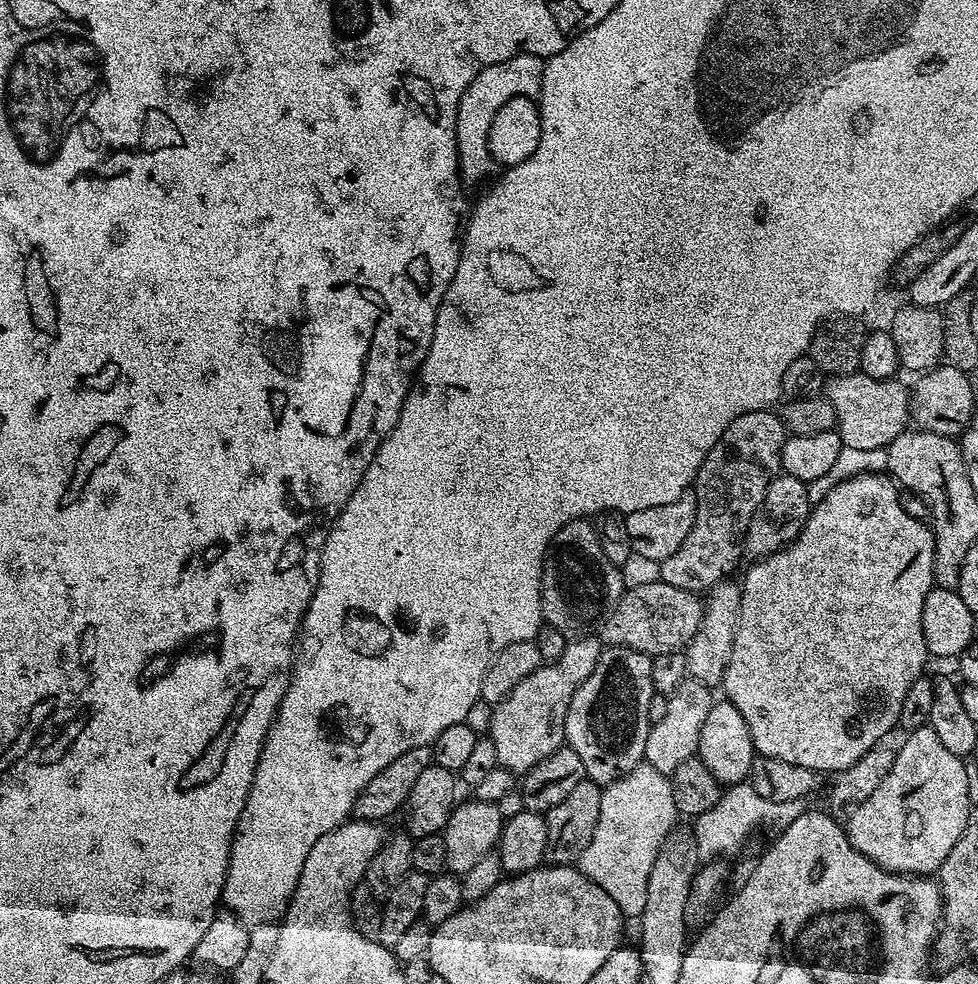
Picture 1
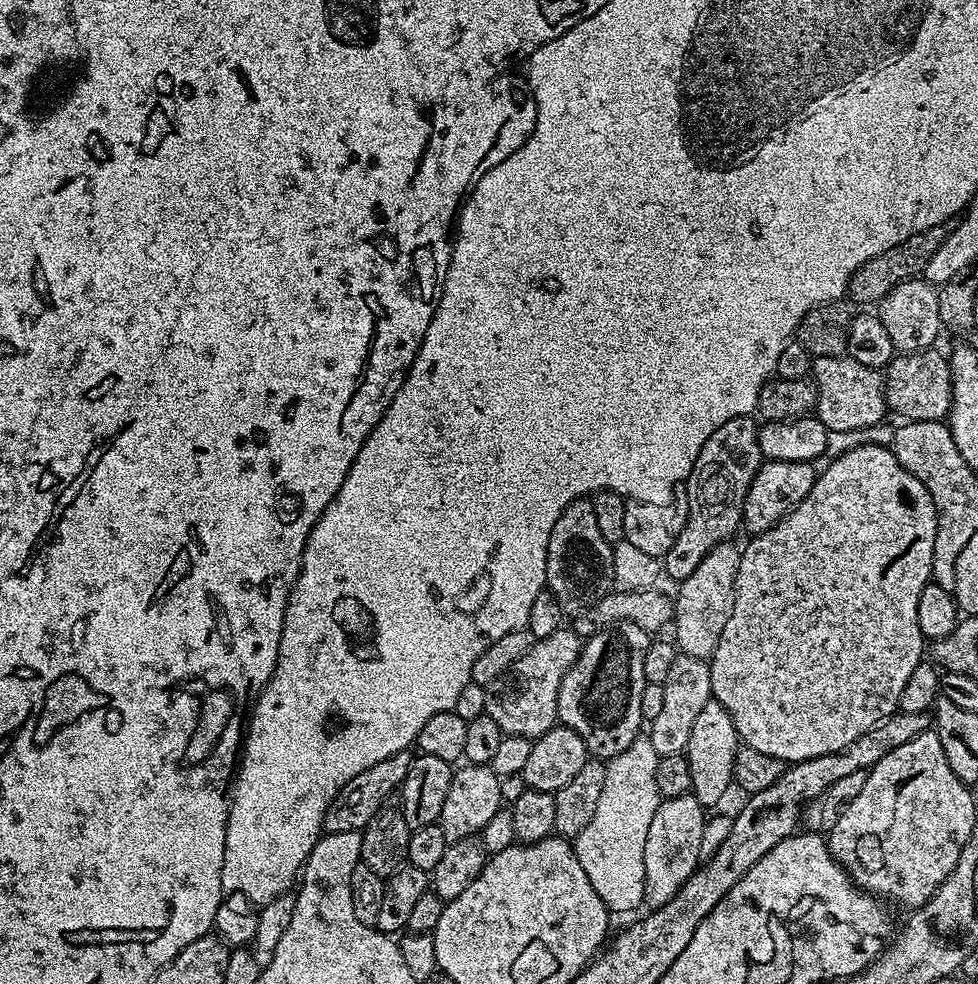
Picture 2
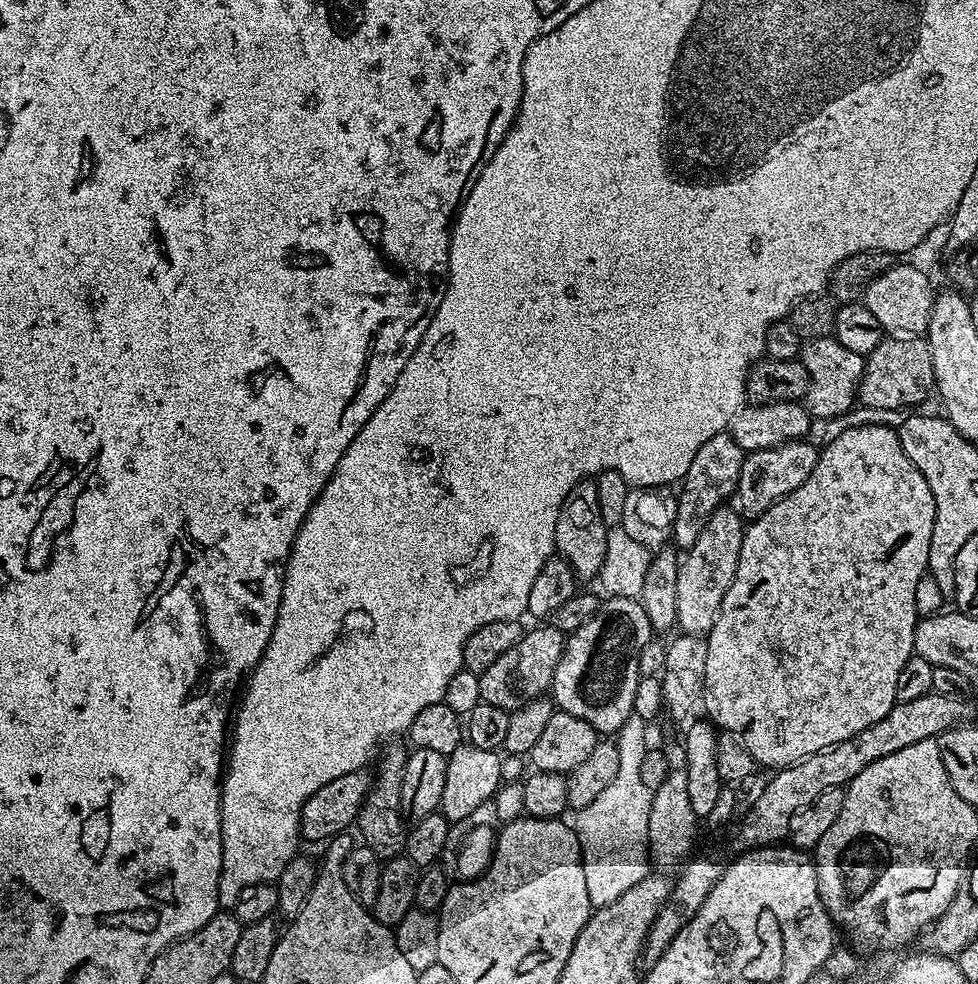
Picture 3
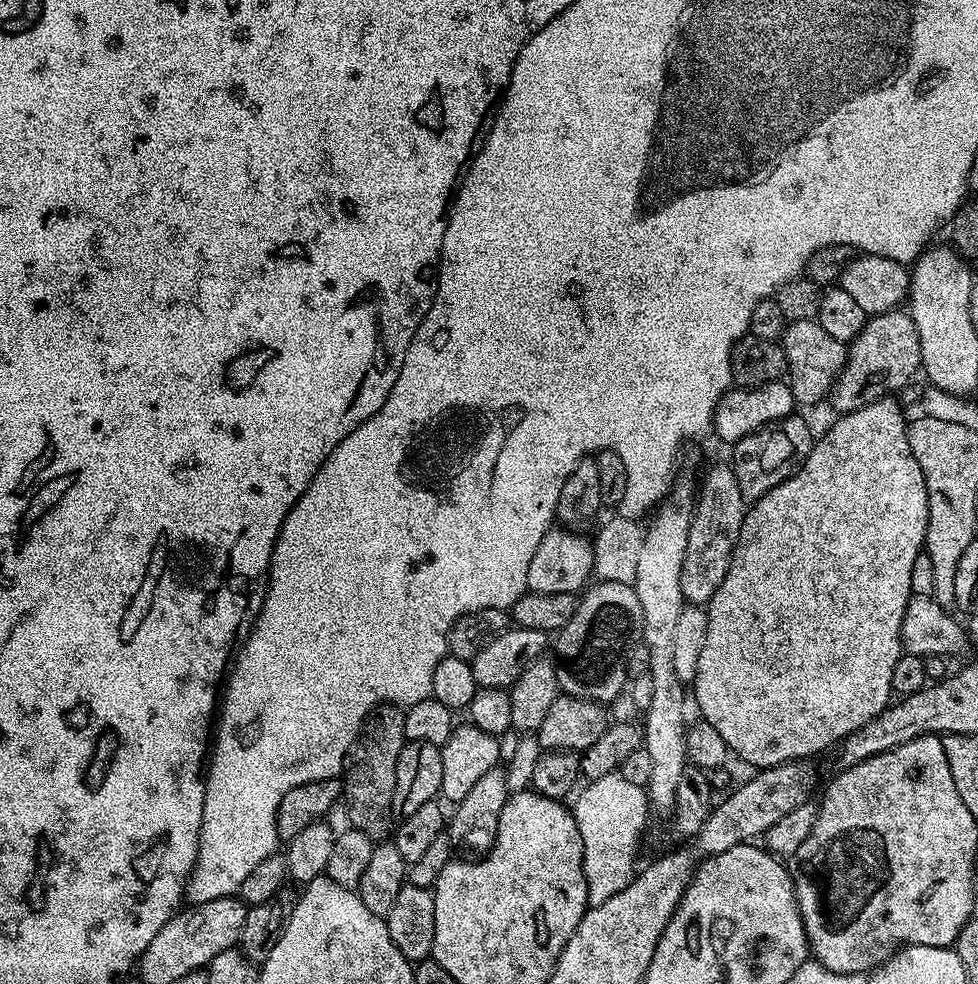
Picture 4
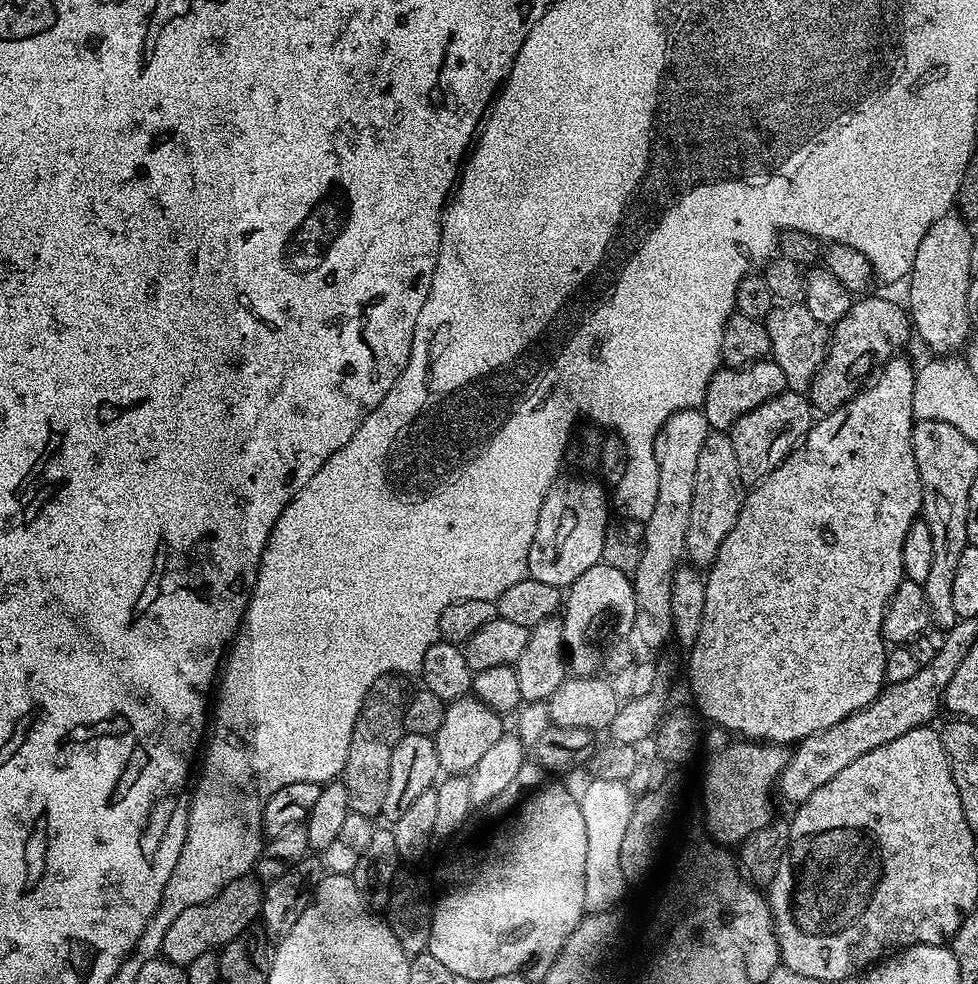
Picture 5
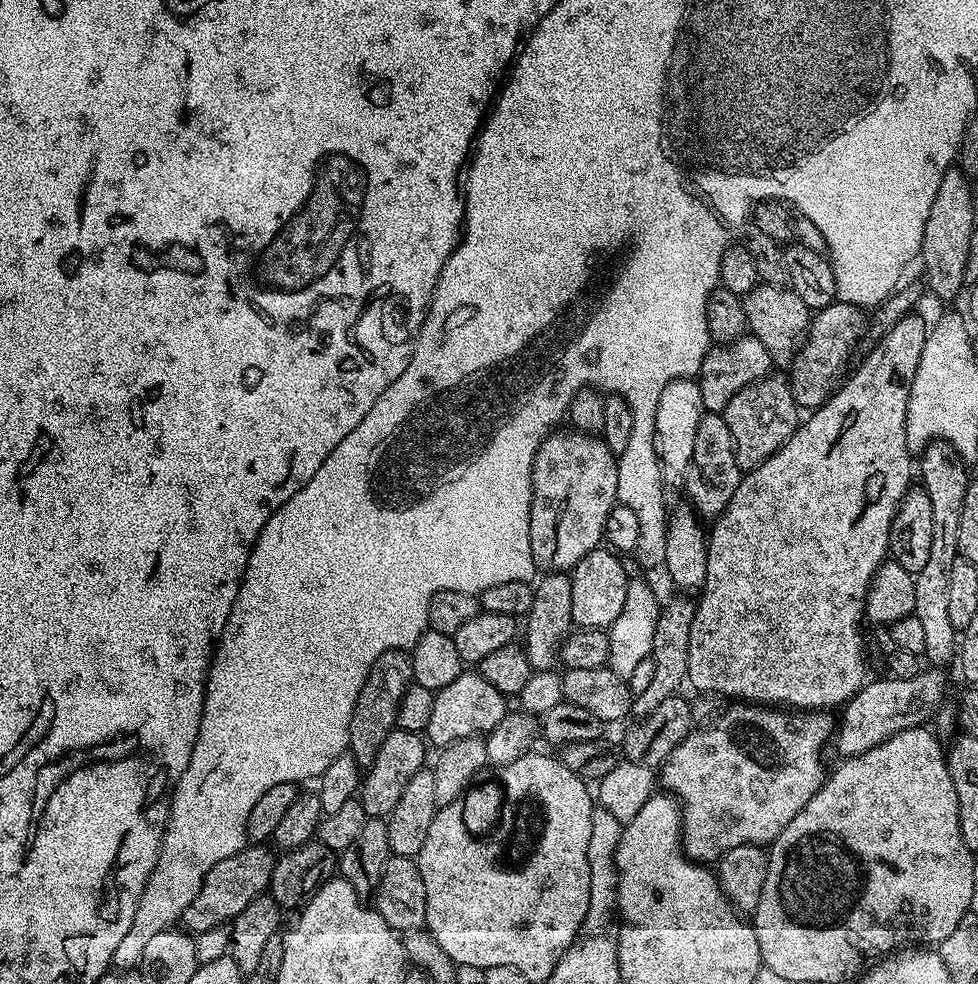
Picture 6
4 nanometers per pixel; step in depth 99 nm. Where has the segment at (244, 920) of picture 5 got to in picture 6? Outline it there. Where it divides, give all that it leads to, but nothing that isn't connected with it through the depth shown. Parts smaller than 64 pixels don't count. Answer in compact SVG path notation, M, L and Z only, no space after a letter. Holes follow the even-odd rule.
M252 844L245 846L238 854L230 854L230 858L222 858L222 862L218 862L212 867L210 874L206 874L202 890L198 890L198 898L194 898L194 902L190 902L190 906L184 911L183 927L189 933L199 934L215 927L231 925L236 916L242 914L242 910L246 910L250 902L254 902L254 898L269 891L277 862L277 857L272 856L271 851L273 849L264 844Z

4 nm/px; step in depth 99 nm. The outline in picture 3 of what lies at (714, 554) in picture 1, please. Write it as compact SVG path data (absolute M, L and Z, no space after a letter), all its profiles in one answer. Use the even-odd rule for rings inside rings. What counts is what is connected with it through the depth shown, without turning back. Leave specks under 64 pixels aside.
M727 431L719 432L717 436L710 438L710 442L705 442L702 450L694 454L694 462L690 462L690 470L686 470L679 485L680 492L678 491L676 496L676 521L670 540L671 543L677 544L677 549L686 550L694 546L708 516L735 493L745 455L744 449L738 446L738 442L734 442L734 438Z

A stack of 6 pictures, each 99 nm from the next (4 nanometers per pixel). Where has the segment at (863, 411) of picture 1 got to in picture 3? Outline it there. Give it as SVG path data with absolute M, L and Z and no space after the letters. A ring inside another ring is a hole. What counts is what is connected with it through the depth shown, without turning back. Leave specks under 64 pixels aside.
M828 335L828 336L820 336L817 338L817 340L810 341L809 344L807 341L807 343L805 343L803 347L801 347L798 359L800 364L806 368L806 374L808 375L808 389L806 390L806 394L804 395L802 403L804 407L807 408L809 416L815 418L817 421L832 420L835 418L835 416L840 416L843 414L843 412L848 412L851 410L852 400L854 404L854 397L857 395L860 386L860 375L861 373L864 372L865 357L859 356L858 354L854 354L854 350L846 350L846 346L842 346L835 340L835 338L833 338L831 335Z

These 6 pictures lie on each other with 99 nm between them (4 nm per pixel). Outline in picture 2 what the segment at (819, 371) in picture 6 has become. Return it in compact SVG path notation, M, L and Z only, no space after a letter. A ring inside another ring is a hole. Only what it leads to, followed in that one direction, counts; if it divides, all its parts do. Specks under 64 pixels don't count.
M925 350L923 352L909 352L907 354L893 355L889 362L886 375L884 376L884 403L889 409L892 408L901 417L901 421L931 420L943 421L948 413L952 411L952 365L949 357L944 356L937 350Z

